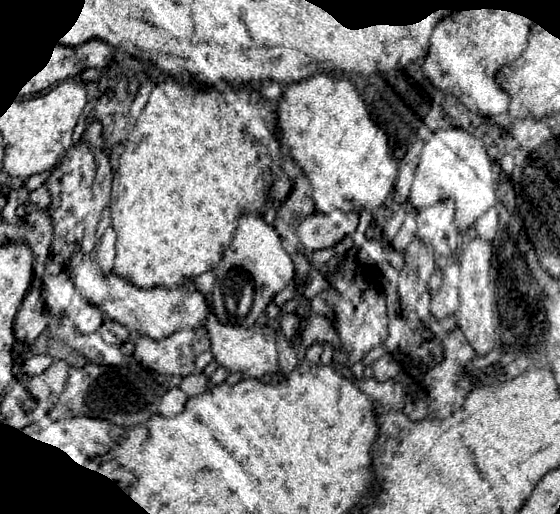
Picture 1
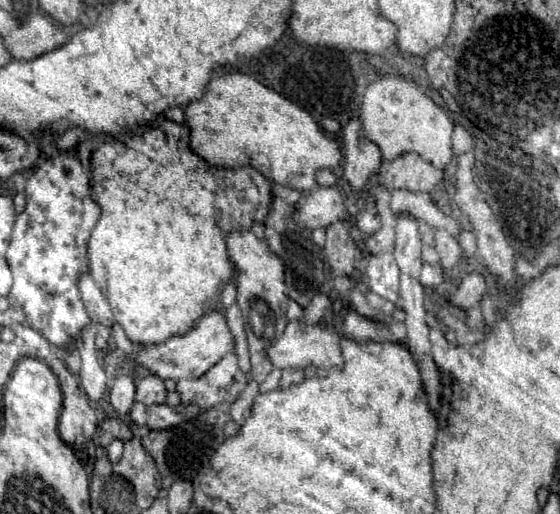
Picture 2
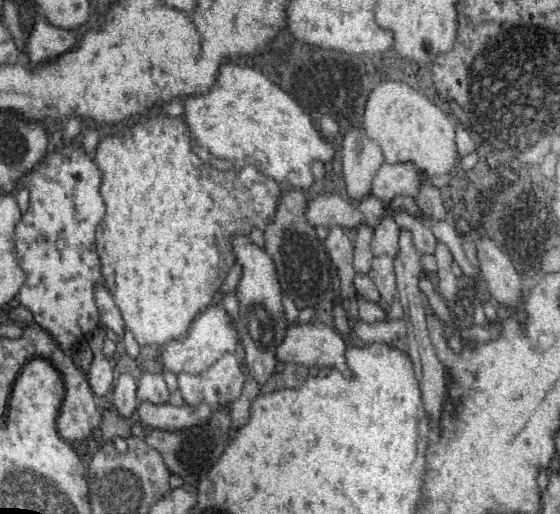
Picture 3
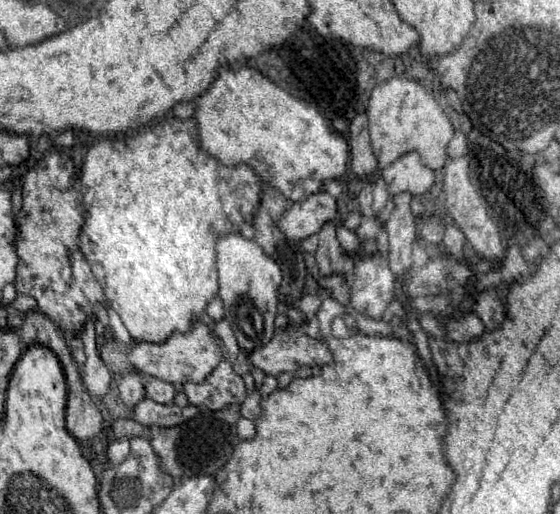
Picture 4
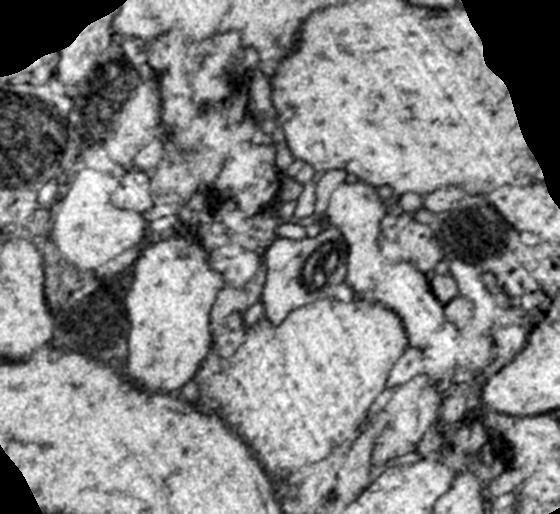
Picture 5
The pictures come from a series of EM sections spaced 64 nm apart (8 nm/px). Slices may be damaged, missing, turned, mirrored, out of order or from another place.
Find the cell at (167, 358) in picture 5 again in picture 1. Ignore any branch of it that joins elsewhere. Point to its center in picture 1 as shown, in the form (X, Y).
(324, 127)

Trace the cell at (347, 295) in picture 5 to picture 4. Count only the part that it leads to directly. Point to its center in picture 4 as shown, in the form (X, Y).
(216, 310)

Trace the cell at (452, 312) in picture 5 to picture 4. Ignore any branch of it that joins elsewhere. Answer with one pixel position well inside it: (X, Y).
(131, 389)

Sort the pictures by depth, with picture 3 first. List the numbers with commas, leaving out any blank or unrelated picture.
3, 2, 4, 1, 5

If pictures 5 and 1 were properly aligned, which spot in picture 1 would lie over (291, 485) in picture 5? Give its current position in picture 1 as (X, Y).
(142, 88)

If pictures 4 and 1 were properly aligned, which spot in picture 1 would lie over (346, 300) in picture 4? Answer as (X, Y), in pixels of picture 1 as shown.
(335, 329)

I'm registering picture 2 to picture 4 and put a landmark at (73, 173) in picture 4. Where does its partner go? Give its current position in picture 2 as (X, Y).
(78, 178)

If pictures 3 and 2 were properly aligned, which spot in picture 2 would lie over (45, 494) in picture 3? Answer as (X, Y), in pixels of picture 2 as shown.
(46, 500)

